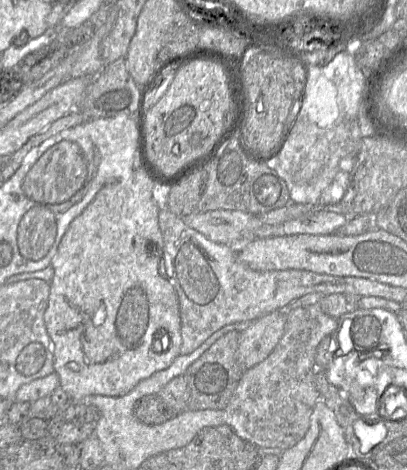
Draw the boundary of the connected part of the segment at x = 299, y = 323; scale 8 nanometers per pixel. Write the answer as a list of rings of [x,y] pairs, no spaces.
[[[319,304],[285,310],[287,321],[284,334],[272,353],[260,364],[244,371],[225,411],[225,424],[243,440],[257,447],[276,447],[282,450],[296,445],[306,434],[315,404],[321,395],[314,385],[315,357],[321,340],[332,334],[338,321],[325,314]]]

